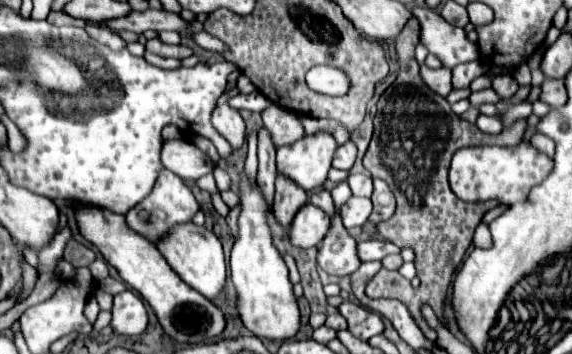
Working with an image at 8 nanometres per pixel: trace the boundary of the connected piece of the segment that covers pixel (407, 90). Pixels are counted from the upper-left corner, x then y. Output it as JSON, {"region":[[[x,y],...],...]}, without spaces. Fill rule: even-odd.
{"region":[[[412,16],[402,32],[396,36],[396,52],[400,72],[396,84],[392,84],[378,100],[378,112],[374,116],[374,136],[364,156],[364,168],[374,176],[382,178],[396,196],[396,214],[378,224],[378,232],[382,238],[394,242],[396,246],[410,246],[414,248],[414,264],[418,270],[420,286],[412,288],[410,280],[396,276],[382,268],[378,276],[370,280],[366,286],[368,296],[382,296],[382,298],[398,298],[404,302],[412,316],[416,318],[418,326],[424,334],[436,336],[436,330],[430,328],[426,318],[422,316],[422,306],[428,304],[438,320],[446,326],[444,306],[448,288],[452,284],[452,276],[462,262],[468,246],[472,244],[472,236],[476,226],[480,224],[482,216],[498,206],[498,200],[490,202],[464,202],[460,200],[448,186],[448,166],[460,148],[466,146],[518,146],[522,142],[522,134],[526,130],[526,122],[520,120],[512,128],[504,130],[498,136],[490,136],[480,132],[474,124],[460,120],[454,116],[450,104],[434,94],[426,84],[422,84],[418,74],[418,62],[414,60],[414,48],[420,42],[420,26],[418,20]],[[438,264],[454,264],[454,272],[438,272]]]}

